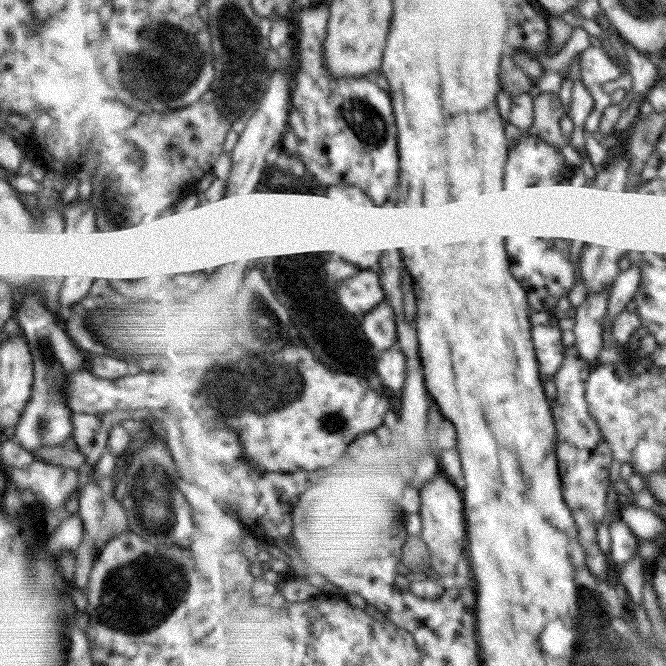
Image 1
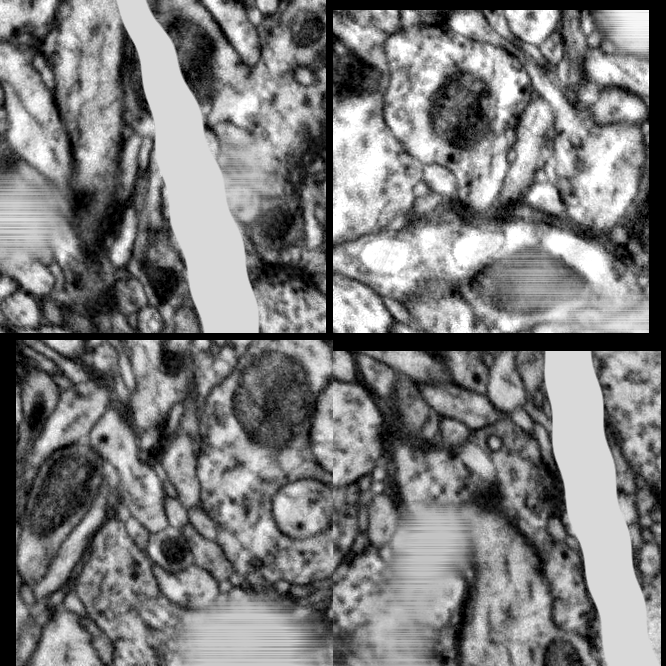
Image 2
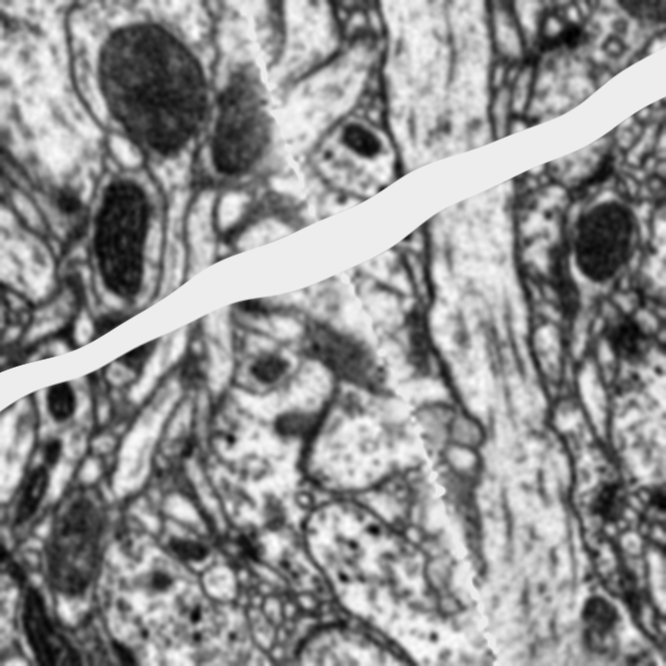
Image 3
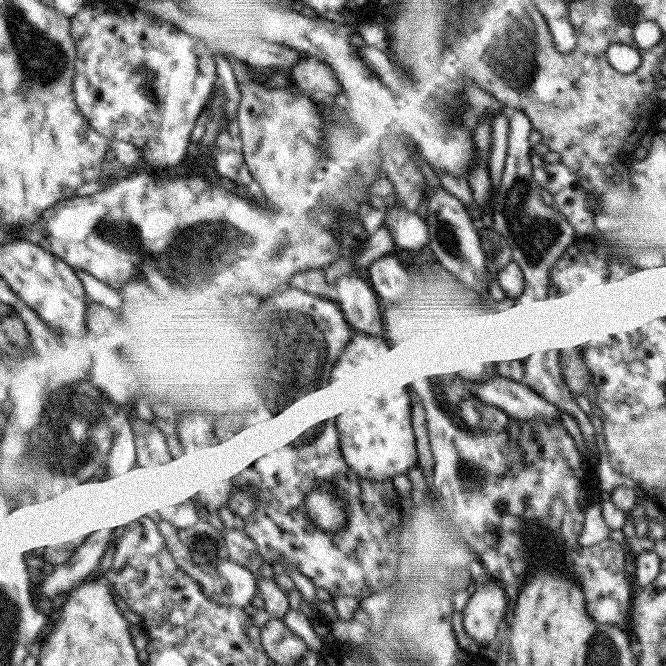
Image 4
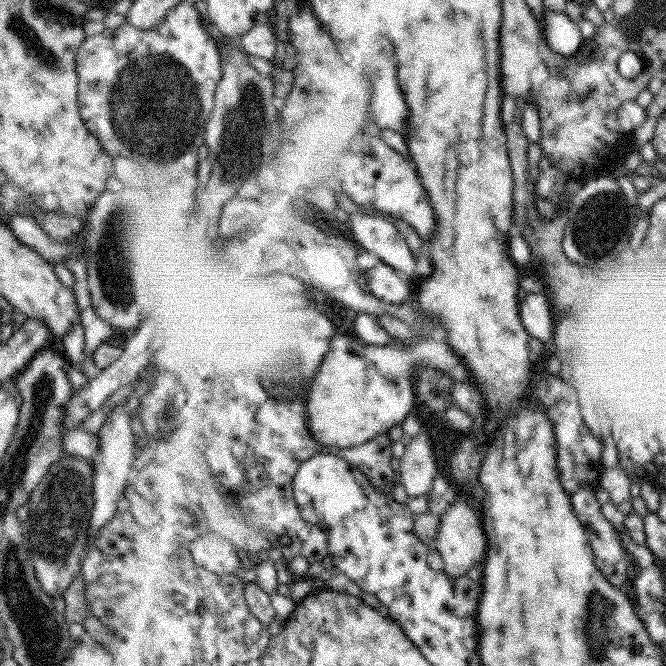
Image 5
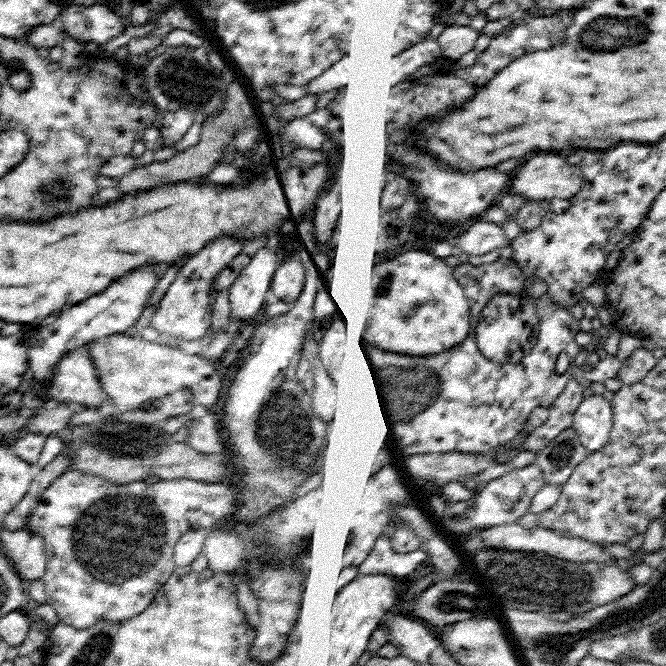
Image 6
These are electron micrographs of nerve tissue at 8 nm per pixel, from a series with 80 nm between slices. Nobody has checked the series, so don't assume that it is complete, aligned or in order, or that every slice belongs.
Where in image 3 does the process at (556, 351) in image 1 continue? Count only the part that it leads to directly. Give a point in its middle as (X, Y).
(548, 341)

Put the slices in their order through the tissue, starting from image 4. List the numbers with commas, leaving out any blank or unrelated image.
4, 2, 6, 5, 3, 1

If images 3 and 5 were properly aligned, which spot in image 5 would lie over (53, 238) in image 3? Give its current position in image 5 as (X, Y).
(47, 243)

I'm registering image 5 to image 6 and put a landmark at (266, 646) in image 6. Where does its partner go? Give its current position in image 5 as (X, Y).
(23, 237)

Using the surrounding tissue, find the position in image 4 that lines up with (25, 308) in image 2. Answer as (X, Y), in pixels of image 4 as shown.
(393, 269)

